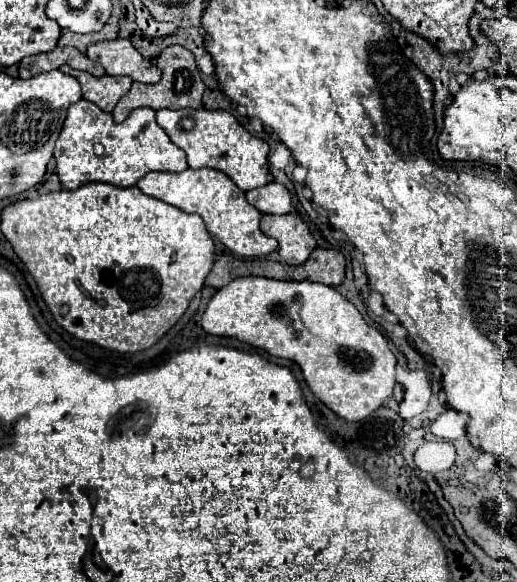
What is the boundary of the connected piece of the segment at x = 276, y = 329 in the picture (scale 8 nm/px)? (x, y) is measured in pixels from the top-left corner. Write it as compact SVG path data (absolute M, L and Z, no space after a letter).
M259 276L237 278L231 284L223 286L207 304L201 326L205 332L215 336L229 336L241 342L247 342L255 348L261 348L277 358L293 360L301 366L303 376L311 388L311 392L337 416L349 422L361 422L377 408L385 406L393 394L395 386L395 356L385 340L385 336L369 326L359 310L345 300L335 288L317 284L317 282L283 282L269 280Z

